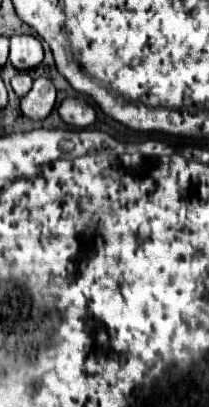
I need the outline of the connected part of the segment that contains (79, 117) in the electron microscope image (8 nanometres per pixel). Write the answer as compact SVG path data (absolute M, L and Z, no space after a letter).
M67 97L59 105L59 115L65 123L75 127L87 127L95 121L95 109L81 97Z

